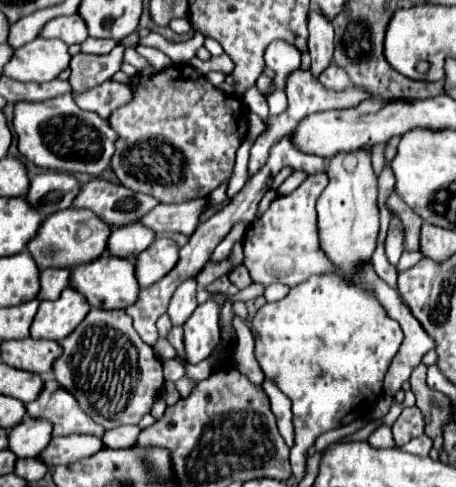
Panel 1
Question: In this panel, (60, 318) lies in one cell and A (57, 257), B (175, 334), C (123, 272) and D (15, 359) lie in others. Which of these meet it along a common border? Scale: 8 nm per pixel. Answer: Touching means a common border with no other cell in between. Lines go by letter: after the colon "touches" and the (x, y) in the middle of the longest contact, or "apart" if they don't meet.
A: apart
B: apart
C: touches (81, 294)
D: touches (44, 338)

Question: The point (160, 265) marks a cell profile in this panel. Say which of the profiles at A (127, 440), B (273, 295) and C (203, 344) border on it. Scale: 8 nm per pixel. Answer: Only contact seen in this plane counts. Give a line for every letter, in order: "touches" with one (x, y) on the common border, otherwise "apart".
A: apart
B: apart
C: apart

